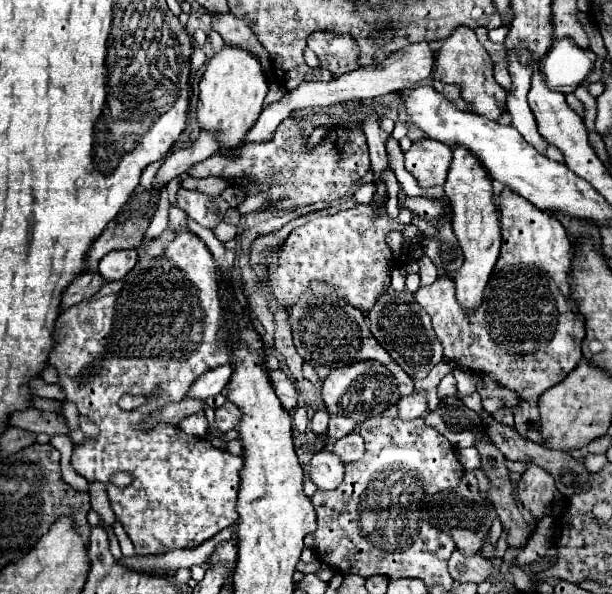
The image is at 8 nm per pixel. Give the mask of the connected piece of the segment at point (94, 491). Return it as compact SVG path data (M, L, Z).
M99 482L89 484L89 496L91 496L91 508L99 514L99 518L101 518L103 522L113 522L115 516L113 516L113 512L109 510L109 508L111 508L111 506L109 506L109 498L107 498L103 486L99 486Z

